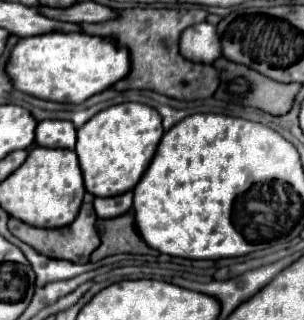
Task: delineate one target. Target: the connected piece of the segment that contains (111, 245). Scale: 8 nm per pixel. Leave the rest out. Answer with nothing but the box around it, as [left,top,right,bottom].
[90,211,150,261]

